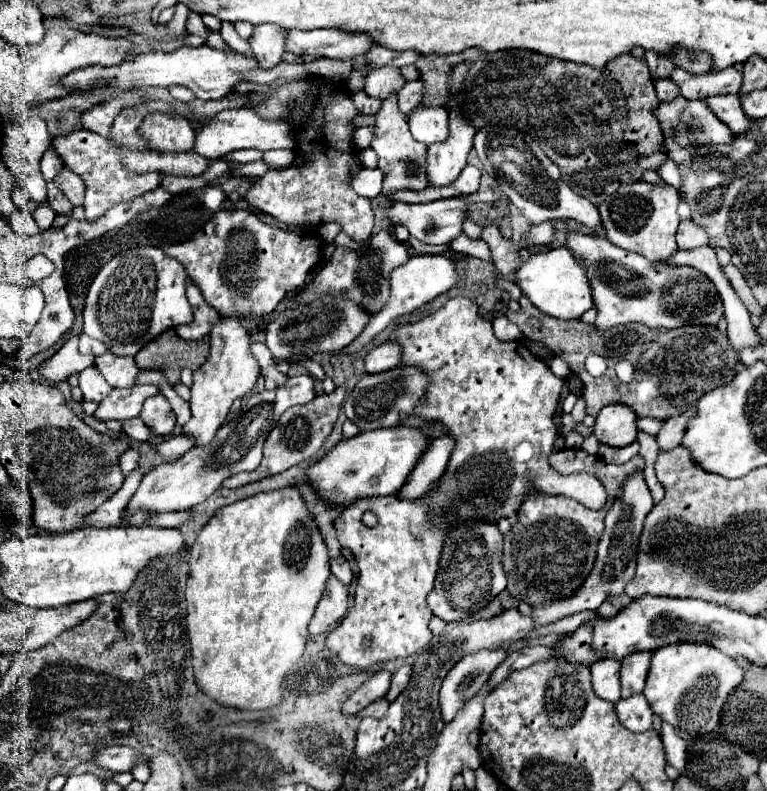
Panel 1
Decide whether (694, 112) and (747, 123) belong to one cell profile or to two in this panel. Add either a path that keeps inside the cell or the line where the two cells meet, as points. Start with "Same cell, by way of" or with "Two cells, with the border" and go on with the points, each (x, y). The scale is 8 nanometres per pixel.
Two cells, with the border (705, 99), (711, 105), (712, 110), (720, 117), (720, 120), (723, 120), (735, 135)

